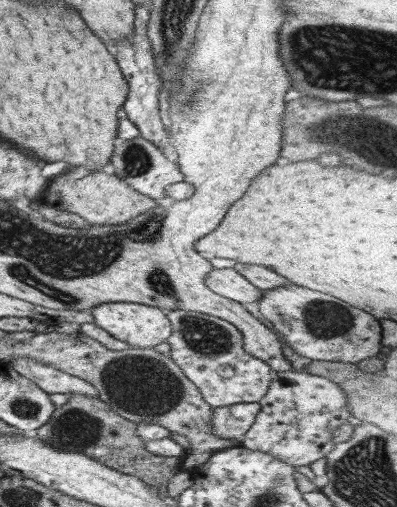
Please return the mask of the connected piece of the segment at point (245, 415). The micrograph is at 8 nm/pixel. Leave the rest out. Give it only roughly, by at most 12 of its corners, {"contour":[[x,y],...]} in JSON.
{"contour":[[259,402],[212,409],[209,425],[221,439],[242,439]]}

